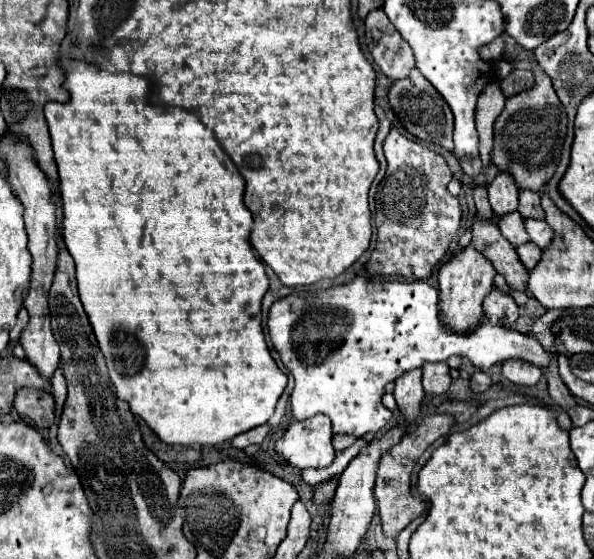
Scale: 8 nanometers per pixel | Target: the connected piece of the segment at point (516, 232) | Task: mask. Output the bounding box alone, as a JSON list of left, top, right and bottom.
[499,211,529,247]

